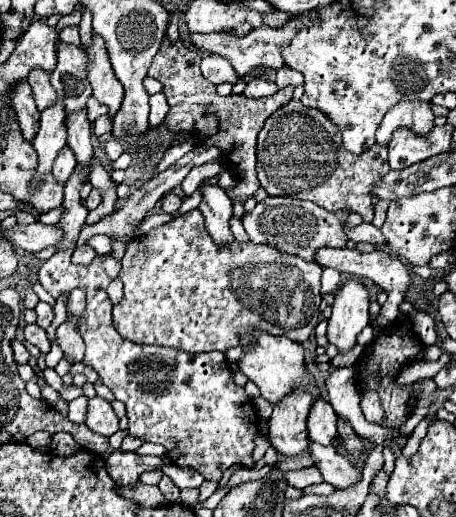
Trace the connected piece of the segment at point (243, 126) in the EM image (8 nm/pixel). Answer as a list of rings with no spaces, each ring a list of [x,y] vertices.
[[[169,38],[163,40],[163,46],[159,48],[149,68],[149,76],[163,84],[163,94],[167,96],[167,102],[171,108],[163,124],[169,126],[173,134],[181,134],[179,136],[181,140],[187,136],[195,136],[199,144],[217,146],[221,150],[223,160],[237,158],[237,168],[225,160],[225,168],[229,168],[237,180],[235,190],[227,190],[227,194],[233,200],[245,202],[259,188],[259,180],[255,174],[257,134],[261,132],[265,120],[291,100],[293,90],[291,88],[279,90],[275,96],[261,98],[261,100],[253,100],[253,98],[247,100],[243,94],[241,96],[231,94],[223,98],[215,92],[215,86],[203,78],[199,64],[201,64],[201,56],[193,46],[187,46],[187,42],[181,42],[181,40],[177,44],[171,44]]]

